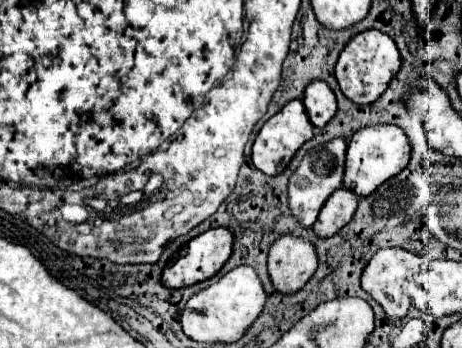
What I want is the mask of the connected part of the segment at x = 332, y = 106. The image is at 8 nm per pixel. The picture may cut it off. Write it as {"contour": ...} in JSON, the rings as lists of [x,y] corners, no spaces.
{"contour":[[[314,81],[306,87],[304,95],[306,113],[316,127],[324,127],[336,115],[336,97],[324,81]]]}

